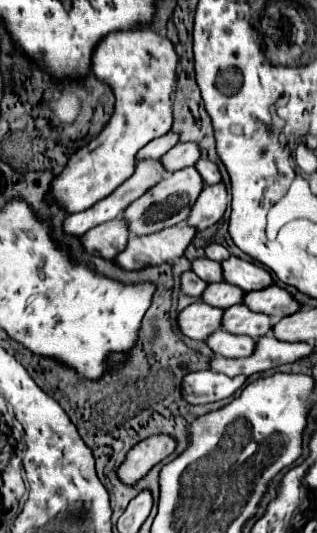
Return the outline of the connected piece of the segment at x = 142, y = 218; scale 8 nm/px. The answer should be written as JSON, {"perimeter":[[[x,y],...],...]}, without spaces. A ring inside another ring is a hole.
{"perimeter":[[[188,166],[184,170],[168,174],[160,184],[154,186],[154,190],[148,190],[148,194],[144,194],[136,202],[132,202],[132,206],[128,206],[128,210],[124,212],[124,218],[128,218],[132,234],[136,234],[136,236],[154,234],[166,226],[174,226],[178,222],[188,220],[190,210],[196,204],[202,190],[204,190],[204,180],[202,180],[200,172],[194,166]]]}

